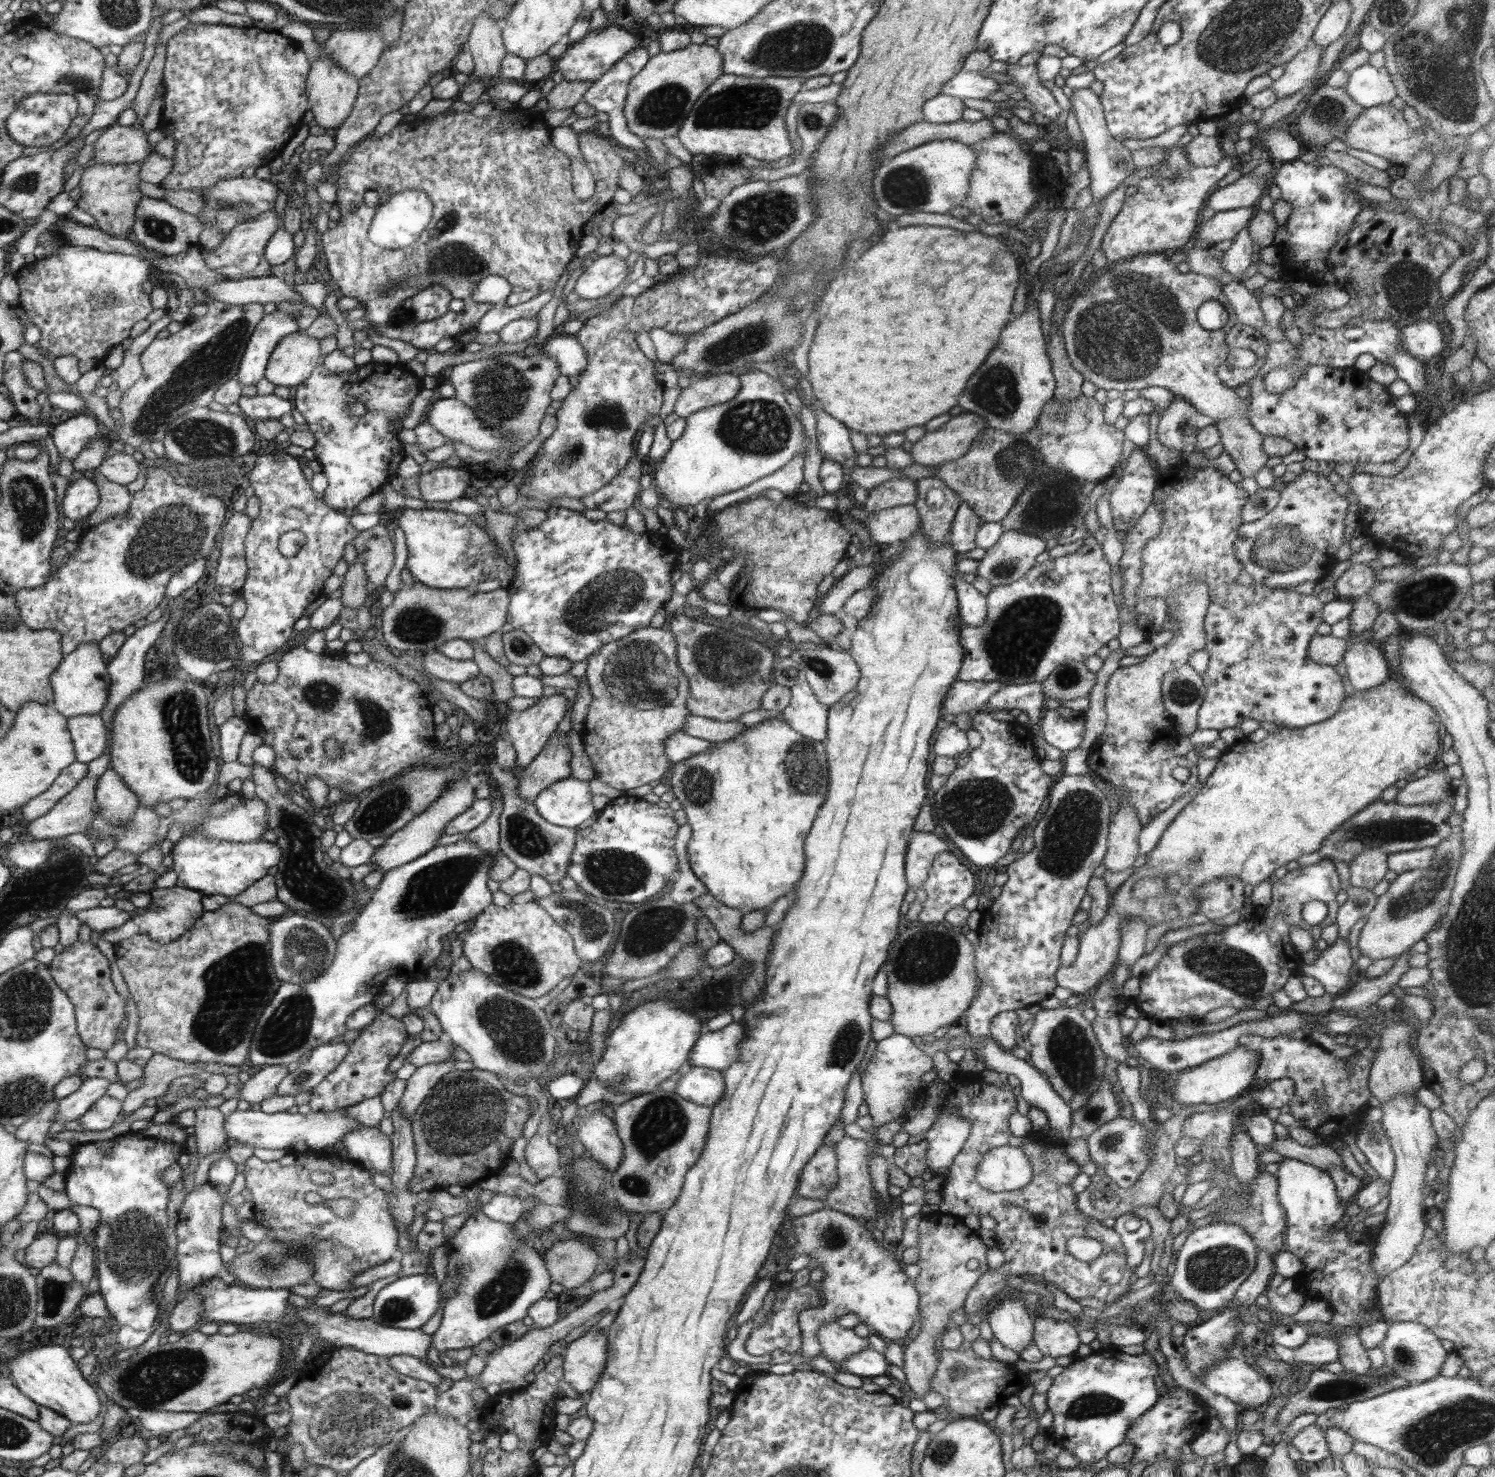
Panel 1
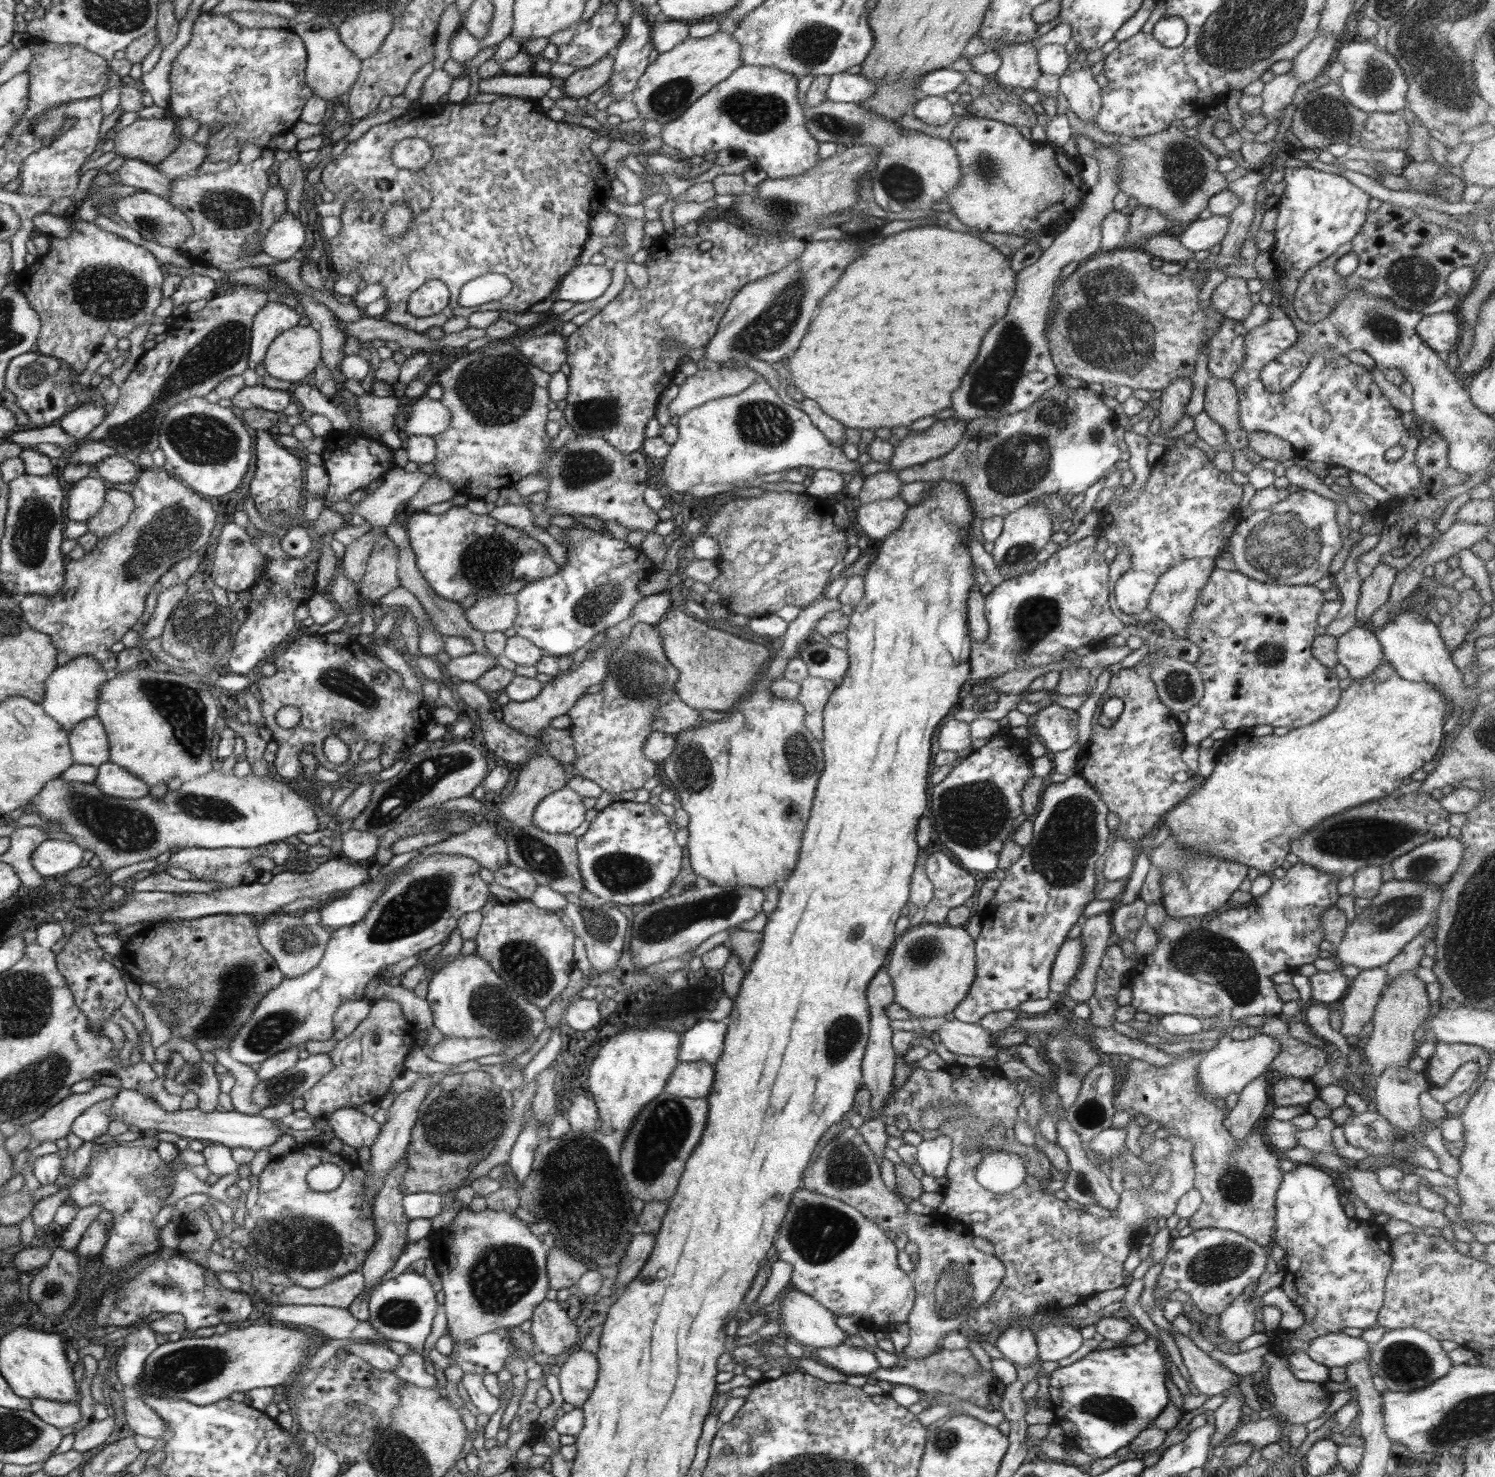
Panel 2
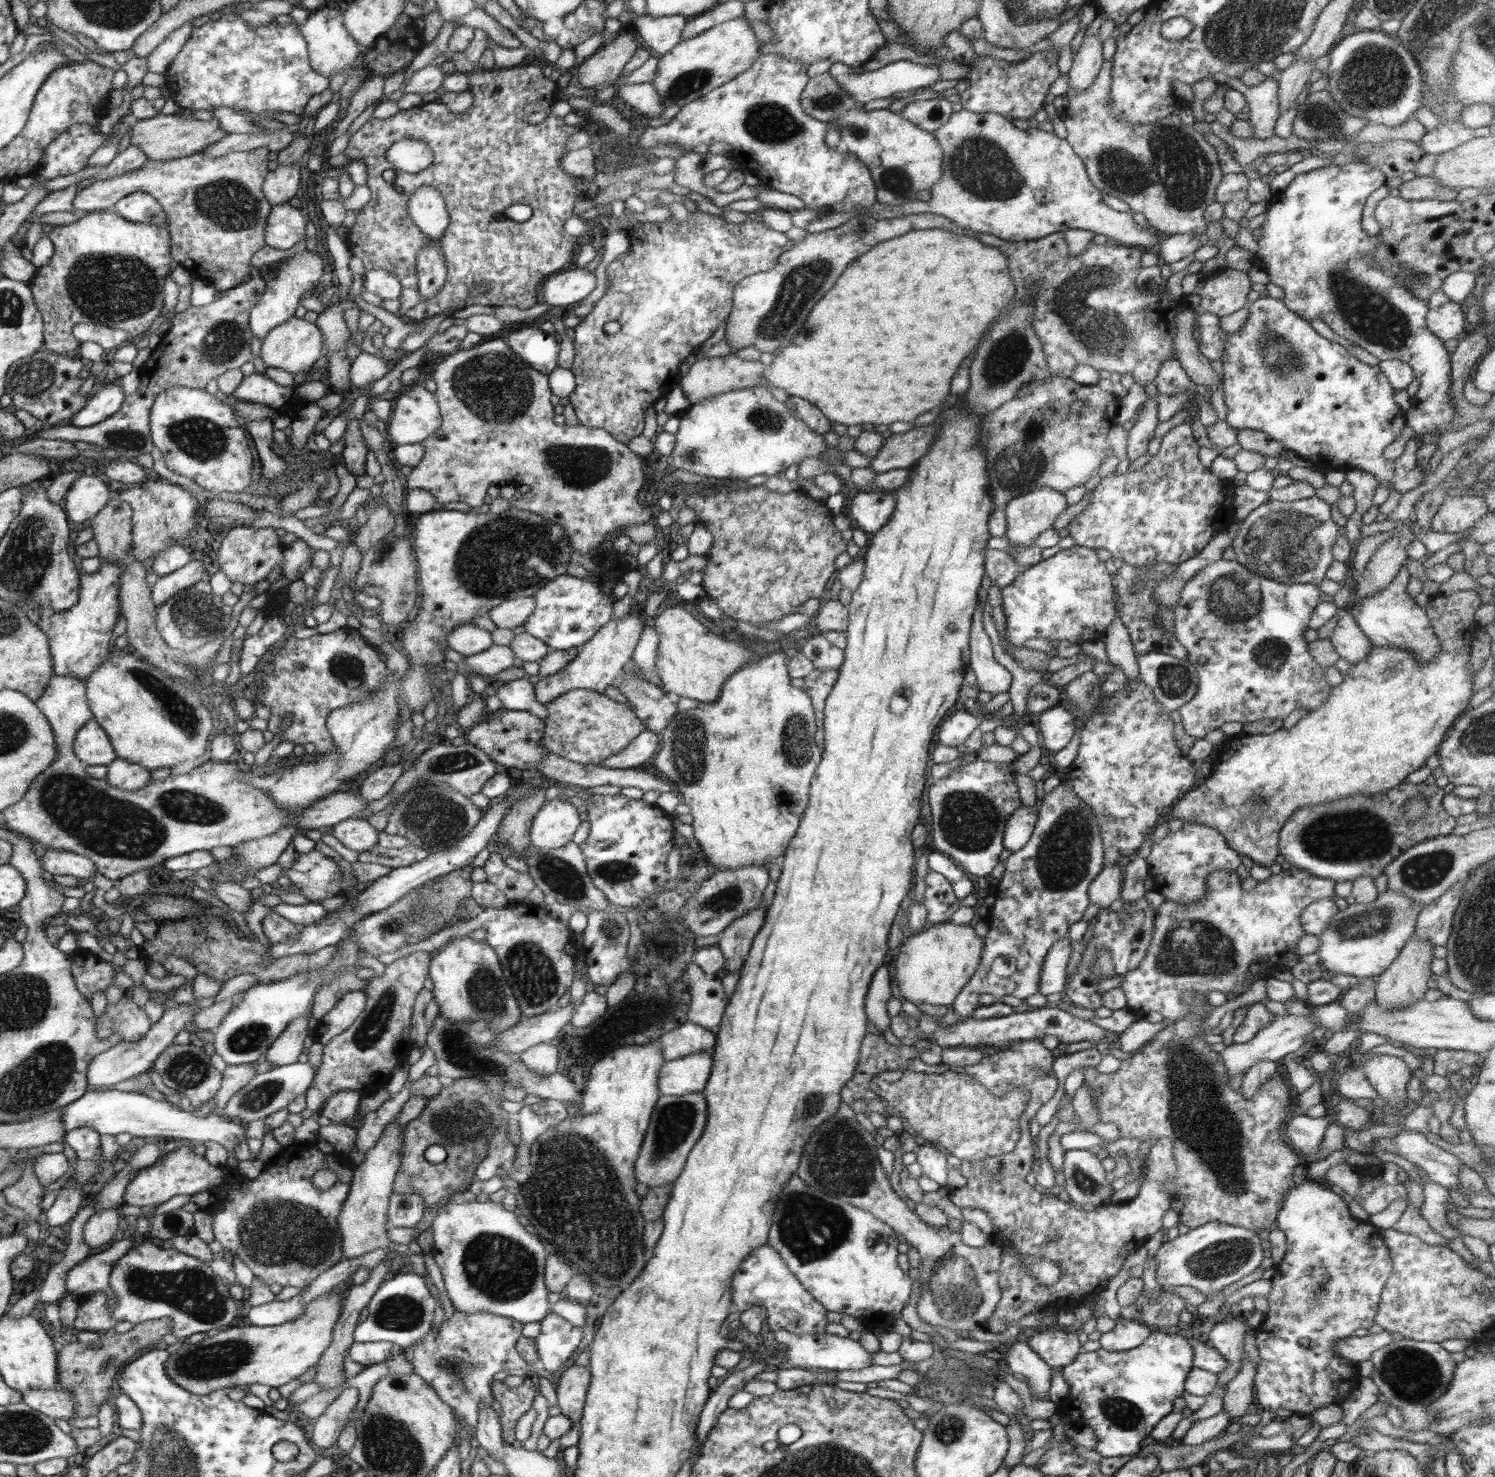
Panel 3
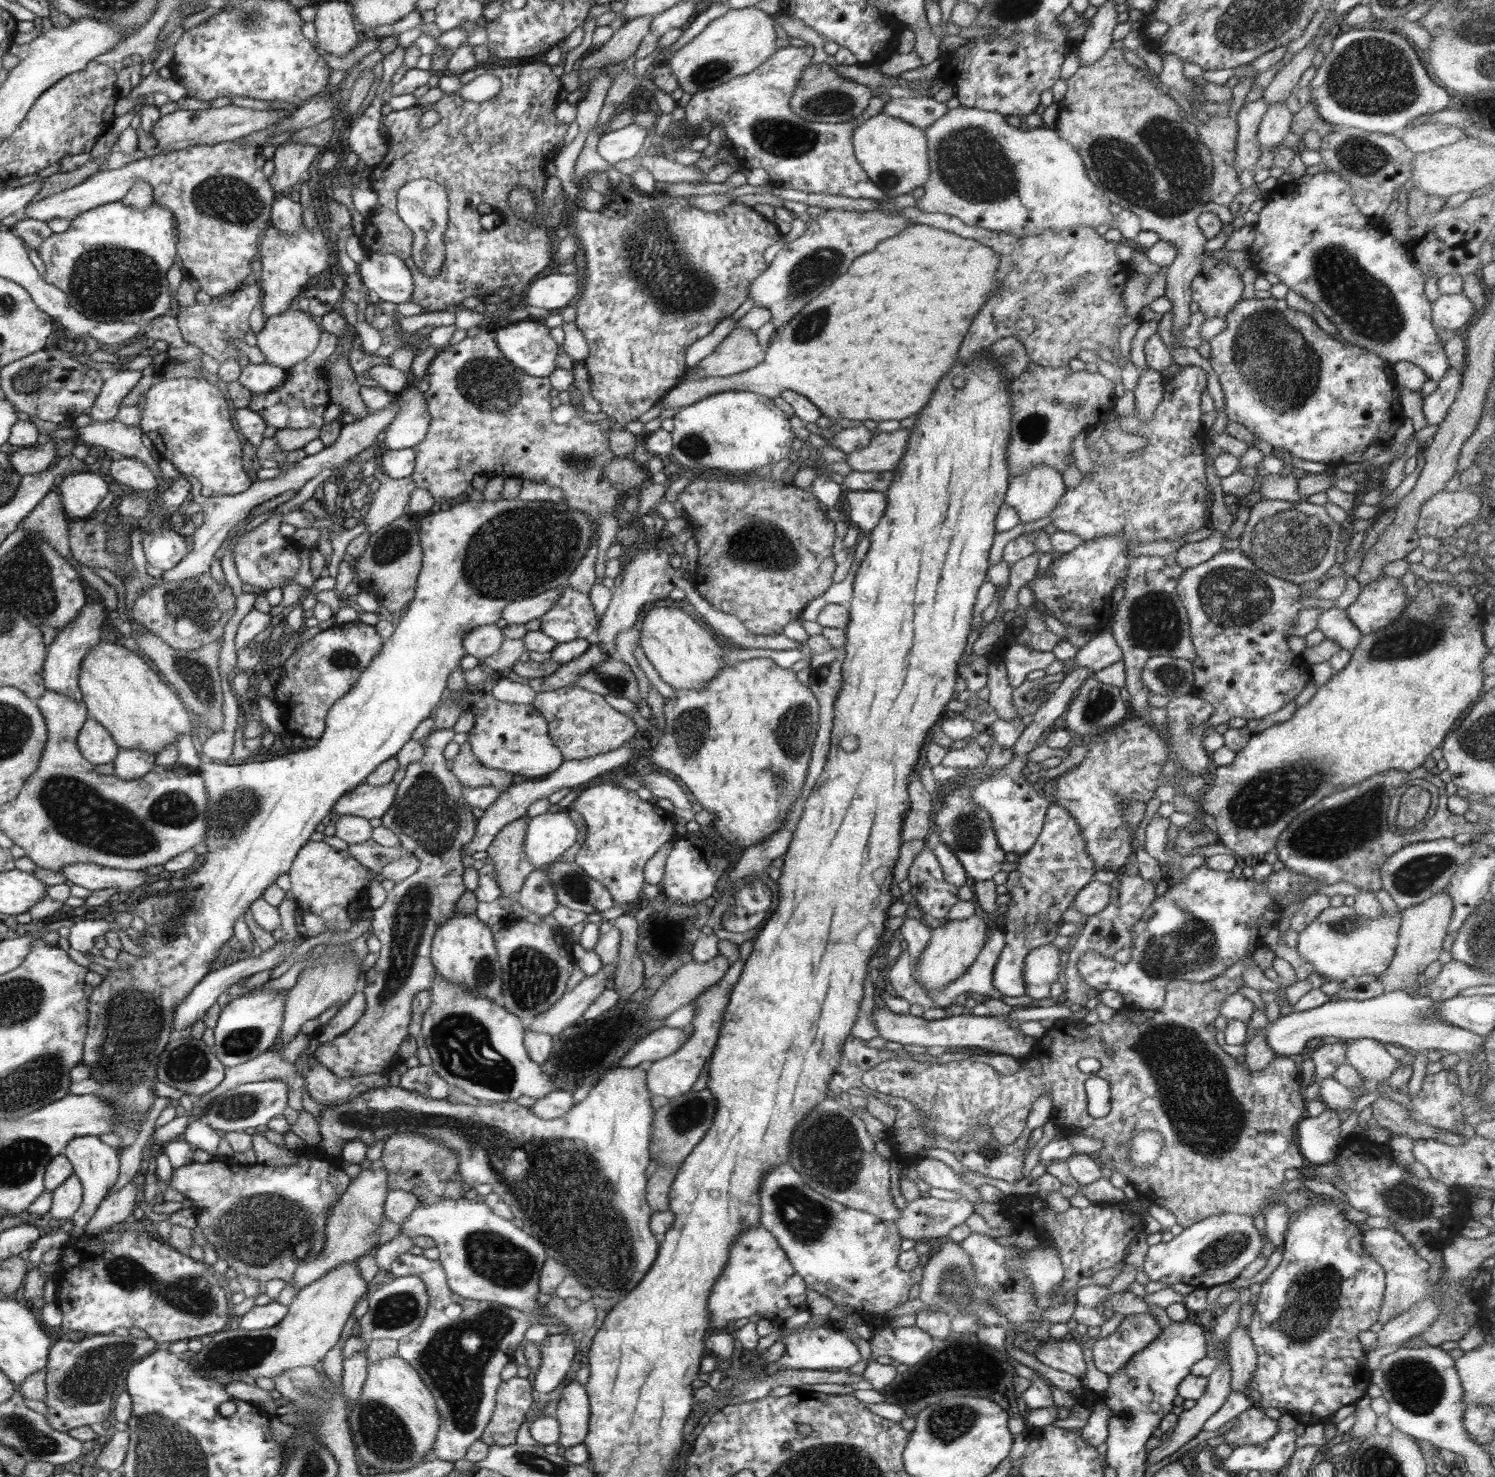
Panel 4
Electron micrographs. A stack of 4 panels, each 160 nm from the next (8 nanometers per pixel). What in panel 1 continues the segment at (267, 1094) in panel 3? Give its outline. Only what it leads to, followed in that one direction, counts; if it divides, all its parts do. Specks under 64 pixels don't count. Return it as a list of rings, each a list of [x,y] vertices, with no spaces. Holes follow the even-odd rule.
[[[347,1041],[340,1043],[326,1043],[312,1050],[308,1061],[300,1063],[296,1070],[290,1071],[277,1086],[278,1096],[293,1096],[300,1092],[311,1091],[320,1081],[324,1081],[348,1054]]]

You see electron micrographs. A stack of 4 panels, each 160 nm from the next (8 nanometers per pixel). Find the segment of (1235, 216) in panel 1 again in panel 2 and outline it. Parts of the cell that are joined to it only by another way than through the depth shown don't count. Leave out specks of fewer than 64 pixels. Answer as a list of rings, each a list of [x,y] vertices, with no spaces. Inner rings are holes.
[[[1211,215],[1206,219],[1192,221],[1176,235],[1186,250],[1198,252],[1209,250],[1221,242],[1229,227],[1227,216]]]

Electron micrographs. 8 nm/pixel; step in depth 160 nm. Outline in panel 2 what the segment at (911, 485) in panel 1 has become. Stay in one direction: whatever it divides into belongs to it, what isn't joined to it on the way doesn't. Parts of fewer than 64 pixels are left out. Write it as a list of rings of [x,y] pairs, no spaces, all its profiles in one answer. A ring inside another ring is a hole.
[[[877,472],[864,477],[864,484],[858,494],[861,504],[899,498],[901,486],[904,486],[896,472]]]

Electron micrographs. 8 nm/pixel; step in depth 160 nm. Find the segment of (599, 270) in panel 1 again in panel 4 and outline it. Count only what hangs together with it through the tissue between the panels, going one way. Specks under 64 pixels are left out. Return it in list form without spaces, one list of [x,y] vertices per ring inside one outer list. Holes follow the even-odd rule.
[[[550,274],[535,279],[526,291],[526,302],[530,306],[556,312],[556,308],[568,306],[576,296],[580,295],[578,275]]]

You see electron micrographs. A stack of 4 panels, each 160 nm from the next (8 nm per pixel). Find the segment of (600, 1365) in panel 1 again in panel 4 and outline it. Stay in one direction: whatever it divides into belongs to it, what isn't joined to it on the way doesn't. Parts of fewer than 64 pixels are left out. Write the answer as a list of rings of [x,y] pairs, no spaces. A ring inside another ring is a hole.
[[[570,1381],[562,1390],[556,1410],[560,1425],[557,1445],[561,1449],[582,1443],[588,1434],[591,1406],[585,1386],[579,1381]]]

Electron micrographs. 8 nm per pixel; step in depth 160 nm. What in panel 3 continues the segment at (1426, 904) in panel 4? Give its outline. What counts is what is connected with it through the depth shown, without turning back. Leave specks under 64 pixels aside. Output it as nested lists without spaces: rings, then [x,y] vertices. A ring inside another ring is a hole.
[[[1415,932],[1413,937],[1405,942],[1394,962],[1387,967],[1382,974],[1373,977],[1375,982],[1375,1001],[1378,1006],[1391,1010],[1391,1007],[1410,1006],[1424,999],[1424,993],[1428,990],[1428,979],[1432,976],[1431,962],[1435,959],[1433,955],[1433,944],[1425,938],[1419,938]]]

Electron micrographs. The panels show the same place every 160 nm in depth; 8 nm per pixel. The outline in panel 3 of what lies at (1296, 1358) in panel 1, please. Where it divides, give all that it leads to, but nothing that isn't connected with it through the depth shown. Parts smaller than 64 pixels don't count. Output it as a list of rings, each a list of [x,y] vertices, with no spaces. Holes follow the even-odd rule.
[[[1388,1330],[1376,1334],[1369,1333],[1362,1337],[1354,1334],[1335,1344],[1336,1353],[1352,1363],[1359,1364],[1369,1360],[1376,1350],[1386,1346],[1394,1336],[1395,1334]]]

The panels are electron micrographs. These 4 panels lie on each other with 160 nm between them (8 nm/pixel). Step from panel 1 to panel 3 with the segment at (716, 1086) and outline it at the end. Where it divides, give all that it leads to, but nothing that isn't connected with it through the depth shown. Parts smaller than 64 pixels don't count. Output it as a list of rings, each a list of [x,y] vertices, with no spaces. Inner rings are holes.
[[[711,1050],[692,1053],[678,1060],[666,1061],[661,1068],[660,1091],[662,1095],[682,1096],[701,1093],[708,1085],[713,1072]]]

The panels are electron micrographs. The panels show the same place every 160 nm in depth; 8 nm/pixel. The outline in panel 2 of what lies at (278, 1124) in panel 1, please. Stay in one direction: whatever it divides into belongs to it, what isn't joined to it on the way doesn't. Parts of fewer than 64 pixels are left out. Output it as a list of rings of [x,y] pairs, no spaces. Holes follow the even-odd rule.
[[[121,1087],[115,1091],[115,1101],[110,1111],[111,1120],[122,1119],[128,1126],[138,1126],[142,1133],[148,1129],[154,1129],[158,1132],[173,1132],[180,1134],[189,1140],[210,1140],[236,1148],[243,1146],[252,1150],[262,1150],[272,1146],[280,1136],[282,1131],[274,1123],[274,1119],[266,1118],[262,1115],[242,1114],[241,1111],[214,1111],[205,1112],[200,1109],[179,1109],[174,1112],[168,1112],[162,1109],[156,1101],[148,1101],[145,1095],[138,1093],[137,1090]]]

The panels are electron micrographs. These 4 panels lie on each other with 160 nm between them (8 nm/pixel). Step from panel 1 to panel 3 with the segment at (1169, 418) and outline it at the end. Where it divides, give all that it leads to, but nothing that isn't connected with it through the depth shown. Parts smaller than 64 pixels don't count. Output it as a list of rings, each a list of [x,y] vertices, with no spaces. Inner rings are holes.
[[[1167,358],[1160,365],[1154,384],[1160,395],[1196,393],[1197,385],[1186,376],[1184,368],[1176,358]]]

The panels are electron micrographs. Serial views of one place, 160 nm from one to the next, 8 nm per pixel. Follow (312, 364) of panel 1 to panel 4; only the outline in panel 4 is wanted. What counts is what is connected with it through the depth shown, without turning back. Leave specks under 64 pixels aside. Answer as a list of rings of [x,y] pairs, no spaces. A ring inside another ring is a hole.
[[[298,308],[288,310],[278,316],[266,319],[264,327],[256,335],[258,348],[270,364],[283,369],[291,368],[299,362],[305,361],[320,342],[320,326],[308,316],[307,312],[298,312]]]

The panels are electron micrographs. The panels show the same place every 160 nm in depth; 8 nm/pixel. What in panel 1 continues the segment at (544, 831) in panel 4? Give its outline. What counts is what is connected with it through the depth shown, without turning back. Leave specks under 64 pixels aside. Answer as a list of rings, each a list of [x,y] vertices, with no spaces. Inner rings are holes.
[[[571,777],[542,790],[533,804],[548,822],[573,829],[594,814],[588,781]]]

